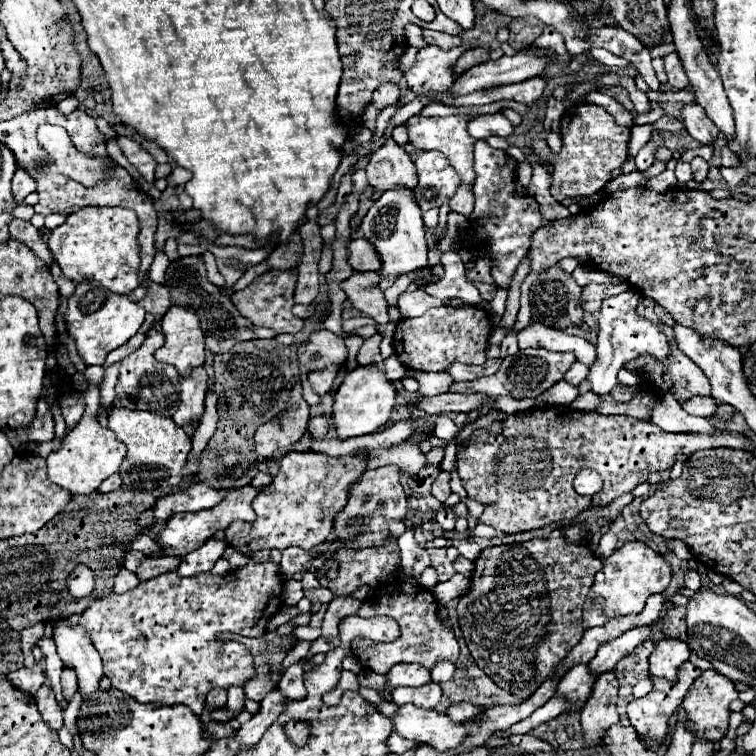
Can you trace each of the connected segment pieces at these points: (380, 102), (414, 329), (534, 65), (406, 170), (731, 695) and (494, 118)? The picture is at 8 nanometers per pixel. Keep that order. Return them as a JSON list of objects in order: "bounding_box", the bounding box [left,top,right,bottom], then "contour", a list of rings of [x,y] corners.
[{"bounding_box":[373,81,399,109],"contour":[[[393,81],[381,83],[375,91],[373,91],[373,105],[379,109],[385,109],[387,105],[393,105],[399,99],[399,85]]]},{"bounding_box":[393,305,493,371],"contour":[[[465,305],[465,307],[431,307],[425,315],[415,319],[401,319],[397,323],[393,343],[399,361],[417,371],[443,371],[451,361],[461,361],[469,365],[483,365],[487,361],[485,349],[489,345],[493,323],[485,309]]]},{"bounding_box":[449,51,549,97],"contour":[[[525,51],[513,57],[503,55],[497,61],[485,61],[485,63],[475,65],[473,69],[467,69],[463,75],[457,77],[449,93],[453,97],[461,97],[467,93],[493,89],[499,85],[521,83],[525,79],[537,77],[545,69],[547,61],[549,61],[547,57],[539,57],[539,55],[525,53]]]},{"bounding_box":[365,137,417,191],"contour":[[[387,137],[385,145],[371,155],[371,161],[365,171],[369,185],[379,191],[393,189],[397,185],[415,189],[417,185],[417,173],[413,169],[411,157],[401,145],[393,141],[393,137]]]},{"bounding_box":[683,669,739,743],"contour":[[[707,669],[701,671],[701,675],[693,681],[691,689],[687,691],[683,699],[683,707],[687,711],[687,719],[691,721],[691,731],[699,739],[707,739],[713,743],[719,743],[725,737],[727,725],[729,725],[729,703],[739,697],[739,691],[735,689],[735,683],[727,677],[721,677],[721,673]]]},{"bounding_box":[467,113,513,139],"contour":[[[495,113],[495,115],[477,115],[477,117],[469,119],[467,131],[475,139],[487,139],[489,135],[507,137],[507,135],[513,133],[513,125],[501,113]]]}]

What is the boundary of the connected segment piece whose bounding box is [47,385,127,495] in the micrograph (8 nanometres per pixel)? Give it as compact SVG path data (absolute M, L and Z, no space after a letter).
M89 385L89 389L85 391L85 403L87 407L85 407L81 421L71 431L67 431L61 447L47 455L49 481L67 489L73 495L93 493L101 485L103 479L119 471L119 465L127 451L125 445L113 437L113 431L101 427L97 421L97 409L99 409L99 387L97 385Z

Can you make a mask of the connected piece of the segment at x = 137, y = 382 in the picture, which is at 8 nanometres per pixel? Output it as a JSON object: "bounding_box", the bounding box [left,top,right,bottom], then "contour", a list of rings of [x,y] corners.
{"bounding_box":[113,329,179,417],"contour":[[[151,329],[143,341],[143,345],[131,353],[129,357],[125,357],[121,361],[121,369],[119,369],[119,381],[115,385],[115,401],[113,407],[125,407],[125,409],[141,409],[141,411],[149,411],[149,413],[157,413],[157,415],[167,415],[171,417],[177,411],[179,401],[179,373],[175,371],[175,367],[165,365],[155,361],[153,353],[155,349],[159,349],[165,343],[165,337],[161,331]]]}

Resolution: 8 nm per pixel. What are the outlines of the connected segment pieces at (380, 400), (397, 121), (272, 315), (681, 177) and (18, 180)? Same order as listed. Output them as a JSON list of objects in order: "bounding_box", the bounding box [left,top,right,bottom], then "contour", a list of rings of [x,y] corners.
[{"bounding_box":[333,363,395,439],"contour":[[[377,363],[357,365],[355,369],[347,371],[343,383],[335,393],[333,403],[333,423],[339,433],[339,439],[367,435],[383,429],[383,425],[389,421],[393,405],[395,405],[395,385],[385,377]]]},{"bounding_box":[385,97,431,135],"contour":[[[423,97],[423,99],[415,99],[415,101],[411,101],[411,103],[403,105],[403,107],[391,117],[391,121],[389,121],[387,129],[385,129],[385,135],[391,135],[391,127],[393,127],[393,125],[401,125],[401,123],[405,123],[409,117],[417,115],[429,101],[431,101],[431,99],[425,99],[425,97]]]},{"bounding_box":[231,271,303,334],"contour":[[[269,271],[261,277],[257,277],[249,287],[243,291],[237,291],[231,295],[231,301],[239,309],[239,313],[247,319],[254,321],[254,325],[270,328],[278,334],[296,334],[303,329],[303,319],[295,317],[291,313],[291,307],[295,305],[293,301],[293,291],[297,283],[297,271]]]},{"bounding_box":[675,161,693,183],"contour":[[[677,161],[675,177],[677,177],[677,181],[679,181],[679,183],[687,183],[687,181],[691,181],[691,179],[693,179],[693,175],[691,175],[691,167],[689,167],[689,163]]]},{"bounding_box":[13,167,37,203],"contour":[[[19,167],[19,169],[15,171],[15,177],[13,177],[13,193],[15,193],[15,197],[17,197],[19,203],[23,203],[23,199],[25,199],[31,191],[35,191],[35,185],[37,185],[37,181],[29,175],[29,169]]]}]

